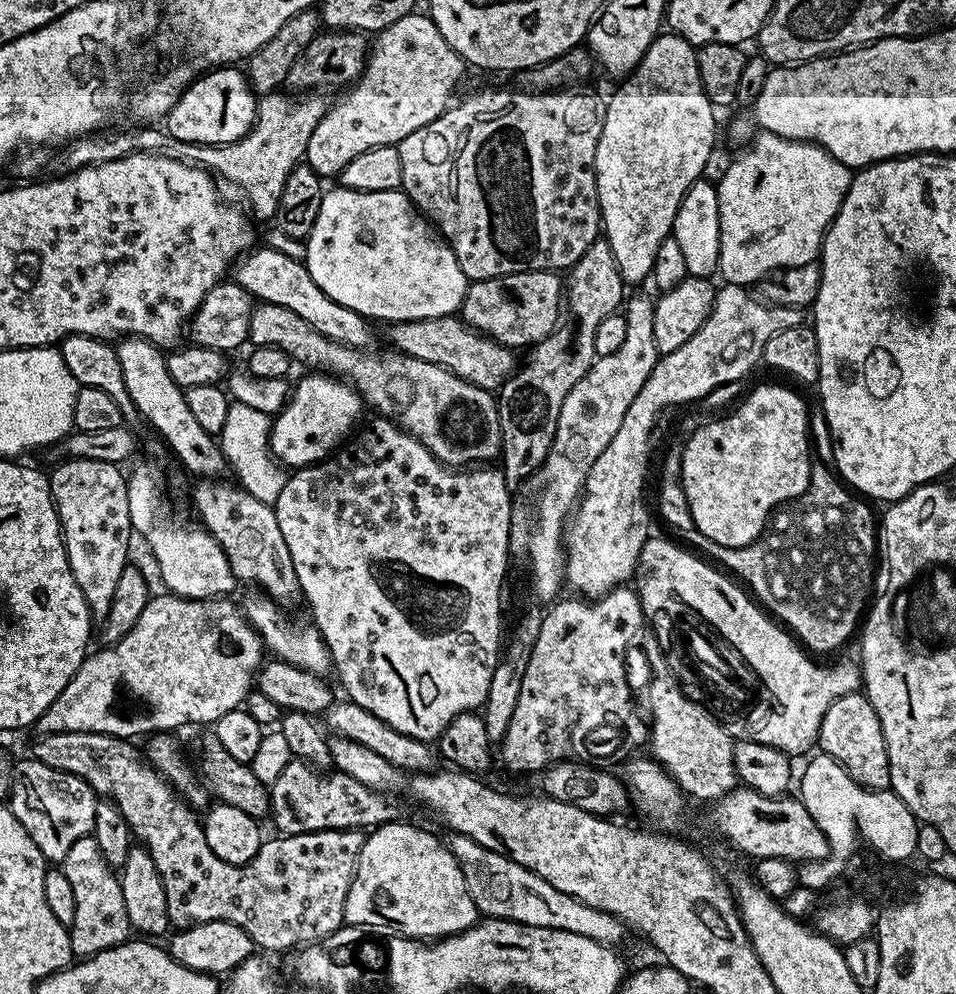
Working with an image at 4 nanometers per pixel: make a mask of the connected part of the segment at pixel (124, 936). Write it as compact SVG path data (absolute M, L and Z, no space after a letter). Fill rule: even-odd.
M92 834L78 838L78 842L70 846L62 867L74 890L74 918L70 925L73 957L87 958L129 939L132 924L122 902L120 881Z

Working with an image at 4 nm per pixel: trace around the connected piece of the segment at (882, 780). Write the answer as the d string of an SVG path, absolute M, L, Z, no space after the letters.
M857 690L838 698L826 710L820 727L818 748L821 753L837 760L863 788L887 789L890 785L890 766L886 754L886 742L878 714L870 706L868 697Z

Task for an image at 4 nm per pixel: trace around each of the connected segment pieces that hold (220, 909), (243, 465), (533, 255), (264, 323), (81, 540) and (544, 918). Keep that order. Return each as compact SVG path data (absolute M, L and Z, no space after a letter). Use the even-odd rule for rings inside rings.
M63 732L62 734L43 734L32 744L31 759L42 762L51 768L57 768L63 772L69 772L75 776L81 776L92 789L96 791L97 797L112 800L116 804L118 810L122 814L122 818L126 820L131 828L131 835L137 841L142 842L143 848L150 854L150 858L154 858L154 866L158 866L158 874L164 883L166 890L166 906L168 907L168 922L173 929L179 930L182 928L191 928L193 924L205 924L206 922L230 922L234 926L242 926L242 930L246 930L246 934L252 936L253 941L260 942L264 940L264 944L272 952L284 952L287 948L292 950L299 949L301 946L316 943L317 940L324 940L330 934L334 934L344 924L344 907L346 906L346 894L350 890L352 880L356 877L356 863L360 857L360 851L364 845L365 833L360 830L341 830L331 828L325 832L303 832L297 836L286 836L283 834L277 835L277 840L265 839L260 845L258 854L254 854L254 858L250 858L250 862L245 864L231 864L230 862L222 862L222 858L218 858L218 854L214 854L214 850L210 850L210 846L204 837L204 830L201 821L198 819L197 813L177 793L174 791L171 784L148 763L147 759L142 758L136 753L135 743L129 742L127 739L119 736L107 736L106 734L94 734L93 732Z
M229 403L226 414L226 426L218 433L218 443L224 451L227 467L236 471L235 479L239 487L249 492L258 502L266 502L275 506L278 494L282 494L282 486L286 479L286 472L278 463L272 450L268 446L270 418L262 414L262 410L253 410L245 404Z
M488 88L485 92L476 92L473 96L462 101L461 104L453 103L441 116L434 118L434 122L430 122L426 126L422 126L418 130L414 130L414 134L410 134L399 144L400 157L402 158L402 191L421 213L434 225L435 231L452 247L453 254L458 258L458 266L462 266L462 270L468 276L469 281L489 280L495 276L509 276L515 272L550 272L553 270L571 269L573 264L578 262L578 258L582 258L582 254L586 254L586 250L593 242L598 239L602 232L602 221L600 218L600 203L598 202L598 186L596 185L596 147L598 146L598 138L602 134L602 122L604 121L604 109L606 107L603 99L599 100L592 92L576 92L580 90L519 90L520 92L511 92L508 88Z
M263 302L257 303L250 314L250 328L248 330L248 340L251 341L255 347L274 346L278 350L286 353L292 361L297 365L305 364L305 369L315 370L320 374L331 374L337 378L343 378L347 383L351 384L359 394L361 401L365 405L368 404L373 408L373 413L379 414L383 419L393 420L399 428L409 432L414 438L418 438L418 442L422 442L422 446L426 446L426 450L430 450L430 454L434 454L434 458L438 458L442 464L447 464L453 470L463 469L465 466L480 466L485 462L492 462L501 455L501 440L499 429L499 410L497 408L497 397L493 395L487 388L479 388L470 382L466 382L462 378L458 378L458 374L454 374L450 370L446 370L442 366L434 366L434 362L422 362L413 356L405 356L403 354L391 354L392 356L379 356L376 350L365 350L363 348L351 348L345 344L334 342L330 338L326 338L322 334L318 334L318 330L314 330L314 326L310 326L310 322L298 318L298 314L294 314L294 310L286 310L286 306L274 306L273 304L265 304ZM484 428L492 428L484 436Z
M90 458L62 460L50 472L52 499L60 516L64 549L70 570L88 603L93 617L103 618L110 610L118 574L129 563L128 543L134 540L130 522L128 482L125 473L110 462L94 462Z
M453 835L451 839L452 857L462 870L466 890L470 890L477 913L494 920L513 920L526 926L570 930L570 934L582 934L586 938L594 938L594 942L609 946L620 946L624 935L629 935L628 925L614 914L594 910L594 906L586 906L578 902L578 898L570 898L570 894L554 890L550 882L543 880L536 872L526 870L526 866L514 862L509 856L486 850L486 846L478 846L478 842L465 836Z

